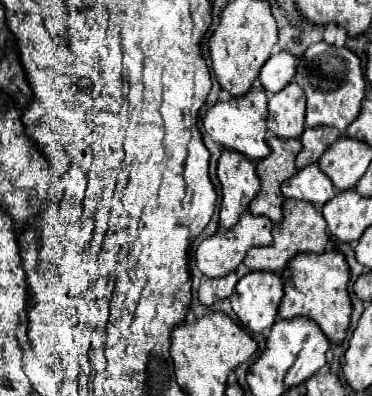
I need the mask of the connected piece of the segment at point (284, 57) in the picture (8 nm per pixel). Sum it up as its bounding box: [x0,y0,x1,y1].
[260,51,296,93]

